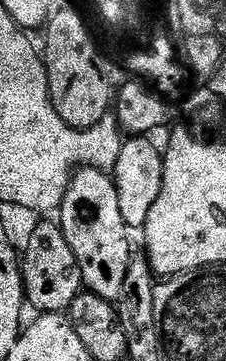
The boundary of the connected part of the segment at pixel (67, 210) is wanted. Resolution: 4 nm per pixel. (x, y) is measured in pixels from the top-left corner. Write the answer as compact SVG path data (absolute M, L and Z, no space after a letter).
M78 167L70 179L68 192L59 207L59 225L67 244L75 253L82 285L90 294L115 302L127 276L127 264L133 255L129 227L119 212L116 181L103 170Z

